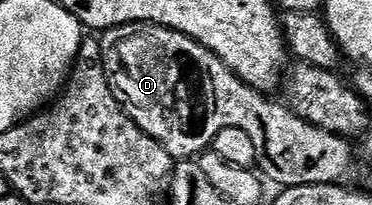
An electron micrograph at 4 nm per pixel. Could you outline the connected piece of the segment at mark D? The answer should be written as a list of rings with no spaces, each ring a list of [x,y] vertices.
[[[136,23],[133,25],[119,25],[115,29],[106,30],[102,34],[101,44],[103,47],[103,66],[107,72],[107,76],[111,78],[111,90],[115,93],[115,98],[119,100],[119,104],[122,105],[124,111],[127,112],[127,118],[138,129],[145,131],[145,135],[153,138],[172,159],[198,158],[204,151],[210,150],[213,139],[217,139],[217,135],[221,135],[221,131],[225,131],[225,127],[241,127],[241,131],[245,131],[248,133],[249,139],[253,139],[253,147],[257,147],[255,164],[258,172],[268,182],[270,182],[269,180],[276,181],[279,187],[292,189],[293,187],[301,187],[302,185],[338,185],[346,182],[344,180],[350,175],[352,142],[348,138],[338,137],[329,131],[318,129],[316,125],[310,125],[308,121],[302,121],[296,113],[291,112],[286,104],[274,105],[271,99],[268,99],[264,94],[258,93],[250,85],[244,84],[234,73],[229,72],[215,53],[210,53],[204,45],[197,43],[192,37],[187,37],[183,33],[177,32],[176,29],[166,29],[163,25]]]

